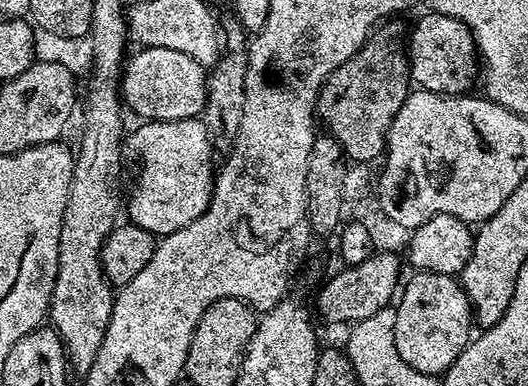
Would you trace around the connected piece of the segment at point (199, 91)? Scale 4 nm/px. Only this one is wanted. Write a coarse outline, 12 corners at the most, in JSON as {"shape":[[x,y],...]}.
{"shape":[[177,49],[126,60],[121,98],[143,121],[204,114],[208,68]]}

